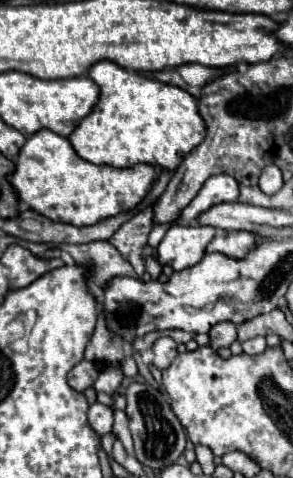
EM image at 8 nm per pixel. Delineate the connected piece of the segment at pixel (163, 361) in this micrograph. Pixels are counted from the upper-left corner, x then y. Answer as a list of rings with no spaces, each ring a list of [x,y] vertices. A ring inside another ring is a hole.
[[[168,336],[158,338],[158,340],[154,342],[152,350],[154,350],[154,366],[160,368],[160,370],[168,368],[170,362],[172,362],[172,360],[176,358],[176,354],[178,354],[176,342],[174,342],[172,338],[168,338]]]

